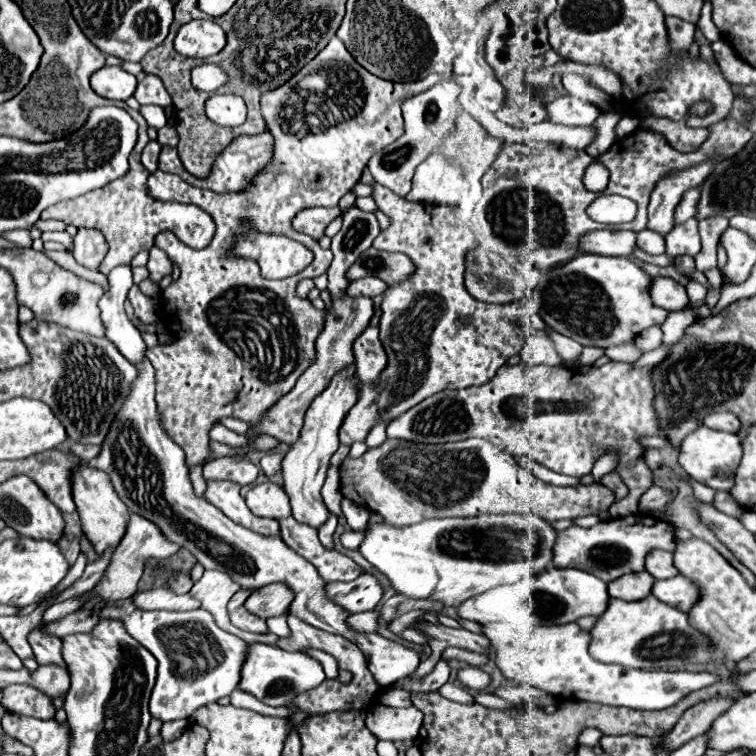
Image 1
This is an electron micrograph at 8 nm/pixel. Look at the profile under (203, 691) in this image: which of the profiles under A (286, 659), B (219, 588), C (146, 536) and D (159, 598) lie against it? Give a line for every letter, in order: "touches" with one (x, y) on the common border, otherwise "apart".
A: touches (241, 666)
B: touches (222, 628)
C: touches (116, 600)
D: touches (162, 609)

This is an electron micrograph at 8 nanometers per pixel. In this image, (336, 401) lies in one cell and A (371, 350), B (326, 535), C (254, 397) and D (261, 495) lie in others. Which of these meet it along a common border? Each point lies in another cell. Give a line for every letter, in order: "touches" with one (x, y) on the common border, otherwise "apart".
A: touches (356, 372)
B: touches (324, 522)
C: apart
D: touches (288, 497)

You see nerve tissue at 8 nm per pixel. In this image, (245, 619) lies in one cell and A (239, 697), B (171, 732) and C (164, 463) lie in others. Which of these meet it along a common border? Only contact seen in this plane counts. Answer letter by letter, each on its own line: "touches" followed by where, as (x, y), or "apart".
A: apart
B: apart
C: touches (246, 588)

